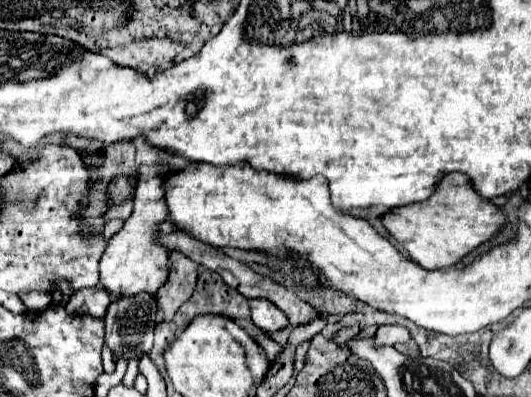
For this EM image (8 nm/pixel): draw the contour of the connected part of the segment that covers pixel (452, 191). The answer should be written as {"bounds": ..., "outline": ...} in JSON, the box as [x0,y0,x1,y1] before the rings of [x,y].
{"bounds":[382,172,506,270],"outline":[[[454,172],[444,178],[440,190],[428,202],[416,202],[392,210],[382,218],[386,230],[406,248],[410,258],[426,270],[450,268],[474,248],[494,238],[506,224],[506,216],[488,198],[476,194],[472,180]]]}

